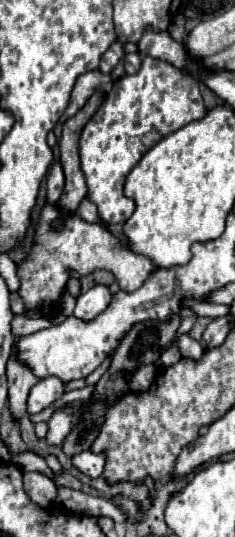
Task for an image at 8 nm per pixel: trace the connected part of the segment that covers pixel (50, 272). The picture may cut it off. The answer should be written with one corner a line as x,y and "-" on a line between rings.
47,204
43,208
37,226
37,242
31,250
31,256
17,268
17,274
21,278
19,294
25,300
27,308
35,308
33,312
29,312
31,318
53,316
53,312
59,310
59,298
67,284
69,270
77,272
79,276
87,276
95,270
111,270
117,276
121,290
125,292
137,290
147,280
149,272
153,272
155,264
147,256
133,252
127,244
121,244
119,238
99,222
89,224
77,214
73,214
67,218
61,232
51,232
51,222
59,216
61,212
57,206

